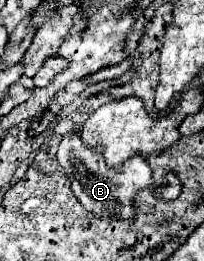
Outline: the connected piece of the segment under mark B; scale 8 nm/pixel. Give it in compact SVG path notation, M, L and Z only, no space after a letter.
M67 133L63 135L59 149L57 149L57 161L65 169L71 189L79 203L89 211L95 213L101 219L127 219L135 215L133 197L135 191L141 191L143 187L151 185L151 167L147 165L147 159L143 155L131 155L129 161L117 167L105 165L101 149L93 149L85 145L79 137L79 133Z

